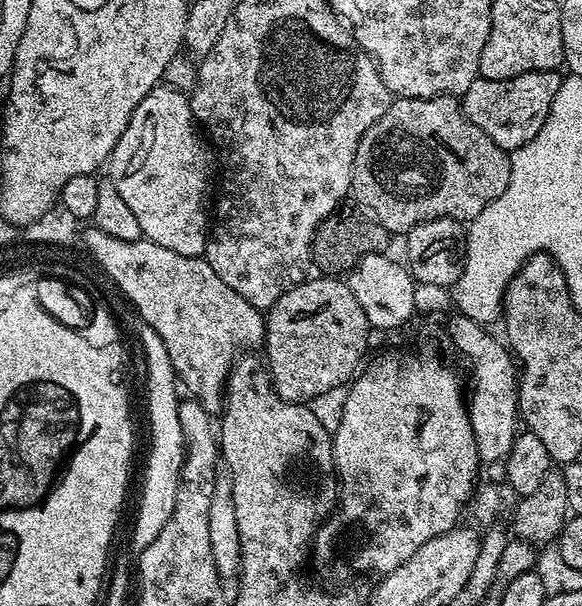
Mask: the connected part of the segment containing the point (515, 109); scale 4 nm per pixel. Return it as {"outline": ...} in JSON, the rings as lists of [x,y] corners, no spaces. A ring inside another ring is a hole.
{"outline":[[[558,70],[528,72],[508,80],[488,80],[479,76],[472,84],[472,88],[468,88],[468,92],[461,95],[462,110],[468,116],[468,120],[472,120],[472,124],[476,124],[476,128],[488,132],[490,139],[499,148],[509,152],[528,144],[528,140],[532,140],[532,136],[536,136],[536,132],[540,132],[540,128],[544,128],[544,120],[548,120],[552,100],[556,100],[556,92],[560,92],[562,79],[563,75]]]}

